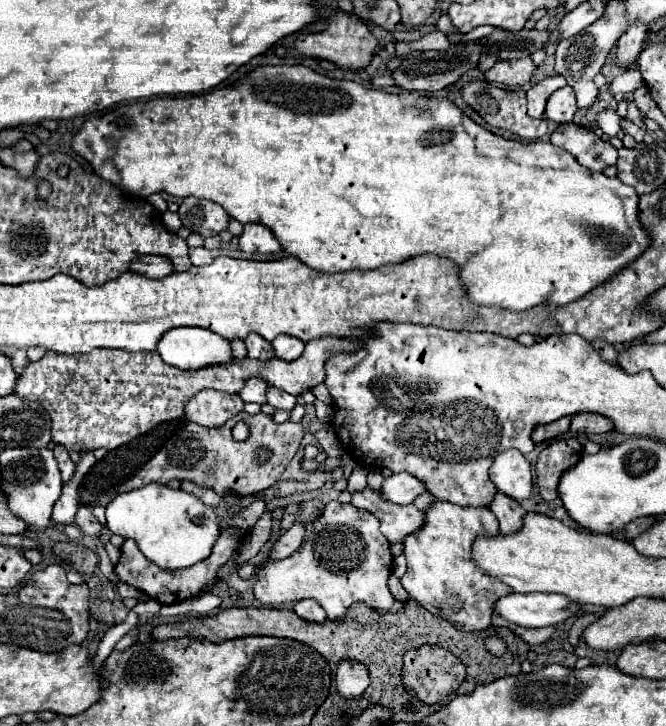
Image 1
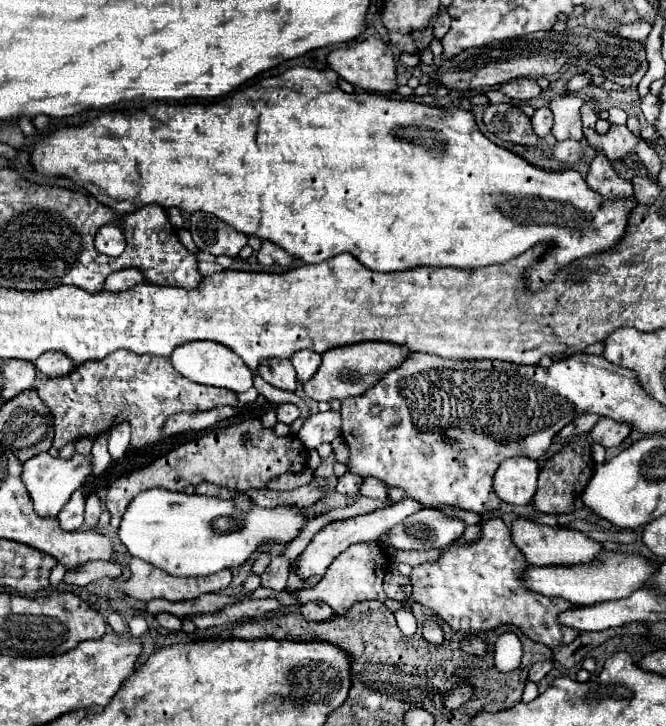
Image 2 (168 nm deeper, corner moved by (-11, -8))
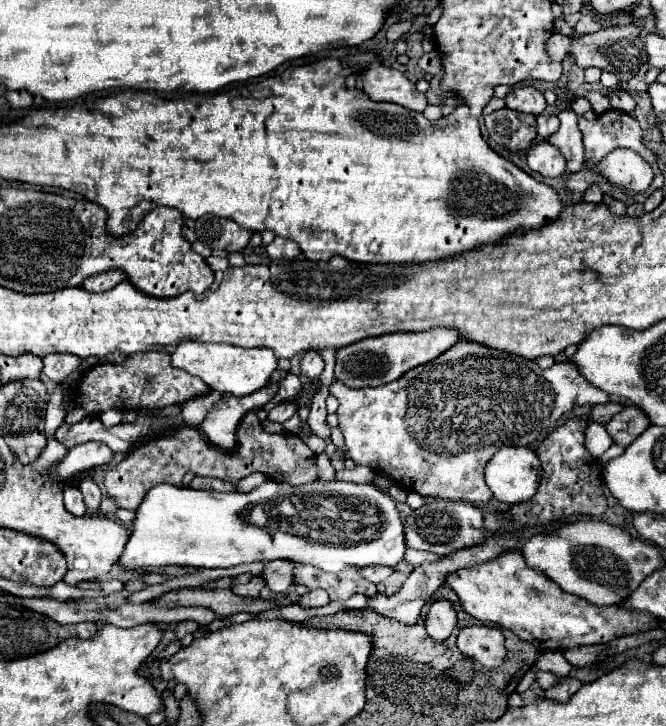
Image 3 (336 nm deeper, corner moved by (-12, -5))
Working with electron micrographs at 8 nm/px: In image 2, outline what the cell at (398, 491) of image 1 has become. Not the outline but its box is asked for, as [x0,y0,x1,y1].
[295,498,421,580]

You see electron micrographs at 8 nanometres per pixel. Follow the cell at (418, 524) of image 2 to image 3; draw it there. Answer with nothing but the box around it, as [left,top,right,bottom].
[404,501,486,555]

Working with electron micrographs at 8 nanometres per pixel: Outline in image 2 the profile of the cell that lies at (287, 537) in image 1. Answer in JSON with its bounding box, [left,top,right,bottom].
[261,556,291,590]

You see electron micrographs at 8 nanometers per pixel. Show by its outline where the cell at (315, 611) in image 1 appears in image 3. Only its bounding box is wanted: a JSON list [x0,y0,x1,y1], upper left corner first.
[300,589,330,607]

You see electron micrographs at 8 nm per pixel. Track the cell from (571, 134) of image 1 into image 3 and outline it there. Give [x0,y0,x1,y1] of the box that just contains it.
[528,141,566,177]

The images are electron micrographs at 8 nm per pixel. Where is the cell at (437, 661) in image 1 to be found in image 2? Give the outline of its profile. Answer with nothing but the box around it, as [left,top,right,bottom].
[445,684,471,710]

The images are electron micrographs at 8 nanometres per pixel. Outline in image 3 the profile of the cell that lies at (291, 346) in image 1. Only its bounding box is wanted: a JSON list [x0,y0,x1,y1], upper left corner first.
[300,351,324,379]

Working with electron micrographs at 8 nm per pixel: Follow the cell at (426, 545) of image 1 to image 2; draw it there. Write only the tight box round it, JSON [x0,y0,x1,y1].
[411,518,579,648]

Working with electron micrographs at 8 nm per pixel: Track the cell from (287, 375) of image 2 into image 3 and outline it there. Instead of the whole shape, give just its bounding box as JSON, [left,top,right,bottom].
[266,373,302,409]

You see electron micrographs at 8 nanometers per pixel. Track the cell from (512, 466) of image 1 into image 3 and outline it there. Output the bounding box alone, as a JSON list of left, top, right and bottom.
[486,447,542,505]

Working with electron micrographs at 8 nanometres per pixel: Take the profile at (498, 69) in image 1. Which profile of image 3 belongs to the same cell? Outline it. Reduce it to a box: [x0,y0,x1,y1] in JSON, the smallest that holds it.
[506,85,546,115]

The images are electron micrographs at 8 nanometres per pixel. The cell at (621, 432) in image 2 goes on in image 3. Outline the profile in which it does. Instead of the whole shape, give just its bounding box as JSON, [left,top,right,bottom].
[606,407,650,447]

